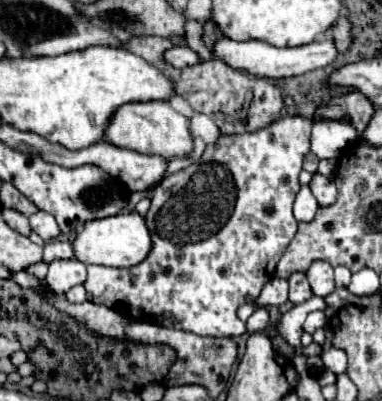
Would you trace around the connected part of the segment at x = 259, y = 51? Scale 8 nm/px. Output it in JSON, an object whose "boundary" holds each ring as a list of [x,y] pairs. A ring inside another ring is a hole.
{"boundary":[[[221,37],[215,41],[213,45],[213,53],[227,63],[229,67],[235,69],[243,69],[249,71],[251,75],[257,77],[271,77],[271,79],[287,79],[287,77],[295,77],[295,75],[303,75],[307,71],[319,69],[319,67],[327,67],[331,65],[335,59],[341,59],[341,55],[335,51],[335,45],[329,37],[325,37],[325,41],[313,41],[307,45],[299,45],[299,47],[273,47],[267,45],[263,41],[257,39],[247,39],[247,41],[233,41],[227,37]]]}

